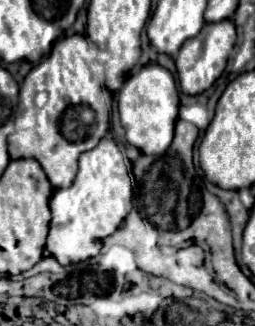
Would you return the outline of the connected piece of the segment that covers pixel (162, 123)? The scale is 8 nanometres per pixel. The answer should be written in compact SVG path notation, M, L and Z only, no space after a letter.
M144 65L136 75L128 77L118 93L118 111L122 127L126 129L126 139L130 145L138 147L146 155L162 155L174 137L176 117L178 117L178 89L174 75L158 65Z

